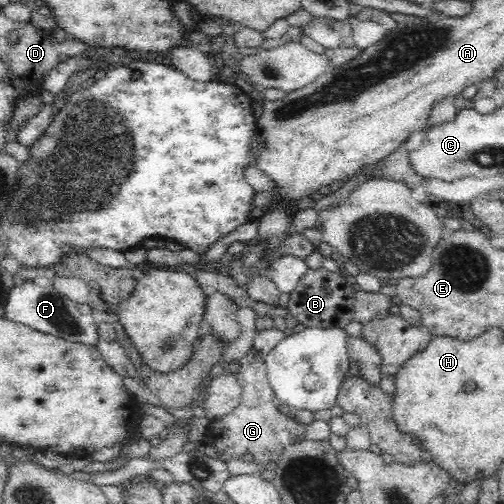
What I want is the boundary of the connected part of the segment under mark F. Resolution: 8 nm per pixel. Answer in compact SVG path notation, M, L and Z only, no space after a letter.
M30 280L16 285L10 291L3 316L12 322L22 323L55 338L96 347L100 335L98 335L92 310L91 304L88 302L84 302L84 304L74 302L60 294L53 286L42 287Z

